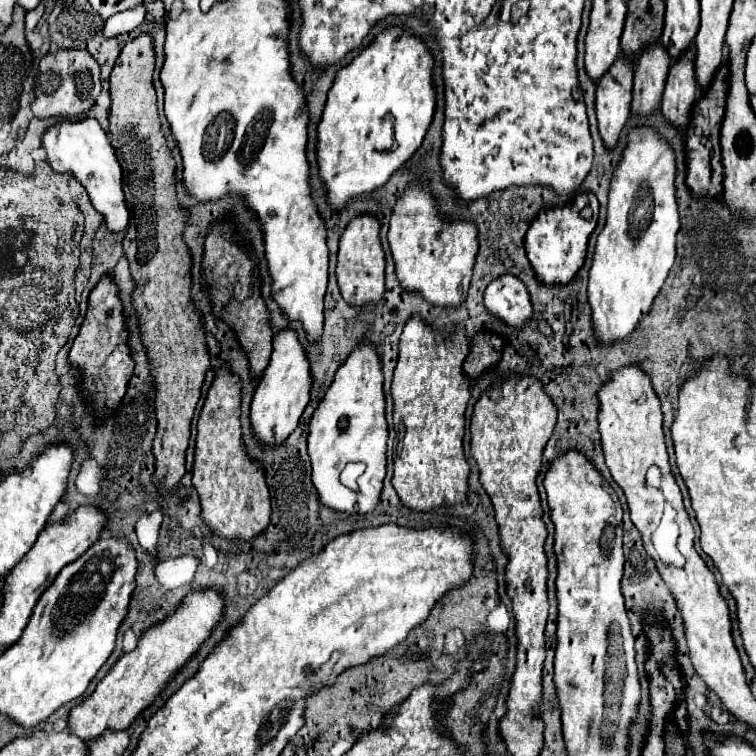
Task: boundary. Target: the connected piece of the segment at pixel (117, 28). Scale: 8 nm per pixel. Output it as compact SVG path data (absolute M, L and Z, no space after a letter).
M138 5L136 9L130 9L130 11L124 11L124 13L116 13L116 15L112 15L106 21L106 25L104 25L104 37L112 39L112 37L118 37L118 35L130 33L142 21L144 21L144 5Z

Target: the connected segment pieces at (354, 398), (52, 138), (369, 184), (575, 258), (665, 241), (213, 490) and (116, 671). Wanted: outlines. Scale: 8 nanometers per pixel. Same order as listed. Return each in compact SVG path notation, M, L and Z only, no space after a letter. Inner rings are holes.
M370 343L354 347L310 419L308 455L312 463L312 483L318 491L320 505L328 507L330 511L368 515L380 503L382 481L386 477L388 439L382 381L384 379L376 349ZM348 461L360 461L366 465L366 471L358 481L358 491L342 485L340 481L340 471Z
M86 119L80 123L60 123L50 127L42 137L42 147L48 153L48 163L56 173L70 173L88 191L90 203L104 217L110 233L126 233L130 223L130 211L122 191L122 167L116 157L116 149L110 145L108 135L100 123Z
M390 29L380 33L370 47L366 47L350 65L338 71L336 81L328 91L322 119L318 123L316 143L318 175L326 189L326 203L334 213L342 211L350 199L382 187L392 177L392 173L398 171L420 149L434 115L430 107L436 107L436 95L432 85L432 57L428 57L422 41L412 37L408 31ZM384 117L394 117L394 125L382 123ZM392 135L398 141L398 149L392 153L378 153L392 143Z
M582 193L572 205L564 209L544 209L538 221L532 221L526 233L526 255L532 263L536 279L548 287L568 285L576 273L582 269L588 249L588 237L598 221L598 201L592 193Z
M638 127L628 137L628 147L624 157L614 171L610 195L608 195L608 219L598 235L594 261L588 281L588 303L592 309L594 337L600 345L614 345L634 333L640 321L650 313L660 287L668 279L668 273L676 257L676 233L680 229L678 207L674 197L674 153L672 149L650 129Z
M224 369L216 375L206 403L202 407L200 419L198 419L198 435L196 435L196 451L194 451L194 469L192 469L192 485L198 491L200 507L202 507L202 521L208 525L208 529L226 541L252 541L264 529L270 525L270 493L264 481L264 473L260 467L254 467L250 459L246 457L246 451L242 447L240 437L240 383L238 377Z
M212 589L188 595L176 615L170 615L162 623L150 627L140 637L138 647L130 653L124 653L112 667L112 671L96 685L96 691L70 711L68 731L84 743L92 743L102 737L104 731L128 729L132 721L174 679L186 659L190 659L210 637L210 631L222 617L222 609L222 597Z

